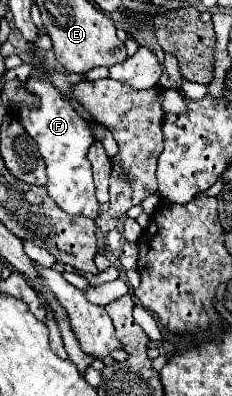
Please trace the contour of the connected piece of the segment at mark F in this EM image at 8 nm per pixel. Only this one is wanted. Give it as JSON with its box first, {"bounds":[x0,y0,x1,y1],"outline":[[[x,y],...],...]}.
{"bounds":[16,78,100,218],"outline":[[[28,78],[26,86],[28,86],[28,90],[32,90],[40,96],[40,106],[32,108],[32,110],[20,108],[16,112],[16,118],[24,124],[26,132],[40,146],[40,154],[44,156],[44,162],[46,162],[48,194],[68,214],[74,214],[74,216],[82,214],[82,216],[96,218],[100,212],[100,202],[96,200],[96,186],[92,182],[92,166],[86,158],[86,152],[88,152],[90,144],[94,142],[94,136],[92,136],[86,120],[80,118],[78,112],[62,100],[60,92],[48,80]]]}

